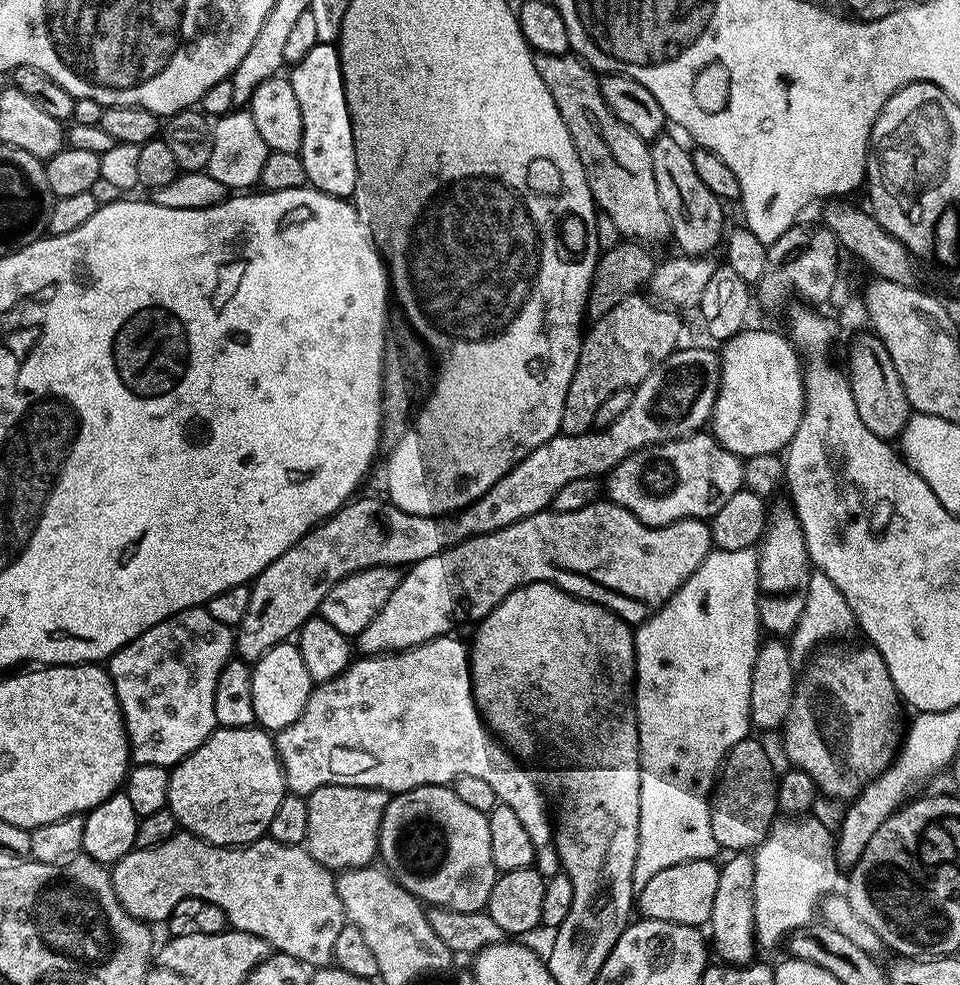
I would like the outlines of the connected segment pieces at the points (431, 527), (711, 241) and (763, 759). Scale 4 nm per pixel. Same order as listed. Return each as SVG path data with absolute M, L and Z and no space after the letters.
M683 348L667 356L641 384L636 385L630 398L630 406L626 406L626 411L618 414L618 418L614 418L610 426L583 432L577 436L557 434L550 437L545 444L519 460L505 476L498 478L498 482L494 482L494 486L490 486L486 494L482 494L474 503L467 504L458 512L447 516L411 516L394 506L387 498L379 500L376 496L361 495L349 500L329 520L322 521L310 529L301 540L294 542L294 546L290 546L290 550L286 550L282 558L270 562L270 566L266 566L266 570L262 570L262 574L256 577L251 585L252 593L250 606L246 606L246 618L242 618L234 632L234 648L239 659L258 661L262 654L266 654L266 650L270 650L275 644L285 643L289 638L295 637L301 626L311 616L319 613L320 604L326 598L326 594L330 594L332 587L350 574L367 568L411 566L422 562L422 558L434 558L434 554L444 551L445 548L453 548L471 536L502 530L522 518L530 518L545 511L558 494L558 490L562 490L566 482L574 482L574 478L603 477L611 472L614 466L618 466L618 462L622 462L639 448L697 435L703 429L700 427L703 424L705 427L711 421L712 411L720 394L720 357L708 348Z
M661 134L651 143L651 166L654 168L655 185L658 186L659 198L667 212L670 234L676 240L683 255L704 256L714 252L714 248L723 241L726 227L724 228L724 204L719 200L705 182L695 173L691 151L669 134Z
M755 738L738 742L738 746L728 751L711 799L710 826L714 826L714 838L721 849L735 854L760 847L778 816L777 783L778 772L772 769L767 750Z

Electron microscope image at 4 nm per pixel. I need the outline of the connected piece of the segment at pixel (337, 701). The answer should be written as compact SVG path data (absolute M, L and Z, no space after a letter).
M449 634L447 636L439 636L438 638L434 638L430 642L426 642L425 644L419 644L418 646L414 646L413 648L407 648L406 650L402 650L401 652L390 652L383 656L364 656L363 658L353 659L352 663L348 665L348 668L342 674L338 674L332 680L325 680L323 682L317 683L315 687L313 687L312 693L310 694L310 698L308 699L307 706L302 710L302 714L298 719L296 719L293 724L290 726L286 726L282 731L275 733L274 739L276 742L276 753L280 756L280 765L284 767L284 782L289 793L307 797L314 790L318 790L322 786L330 786L333 784L334 786L354 786L355 788L381 788L382 791L387 792L389 794L399 794L402 792L409 792L410 790L414 790L415 788L421 788L422 786L426 786L427 784L442 784L445 786L451 785L459 776L465 776L466 774L474 774L474 778L483 778L486 782L490 782L490 786L494 789L494 794L496 795L497 801L499 803L505 804L506 806L510 806L515 810L518 814L518 818L522 822L522 826L526 826L526 834L530 834L530 842L534 842L534 850L536 851L536 862L535 868L543 874L546 878L551 878L557 873L561 871L560 866L560 855L556 852L556 846L554 843L554 820L550 815L550 804L544 801L544 792L545 789L542 787L540 789L540 784L538 781L532 777L532 772L528 768L523 768L521 761L517 759L515 755L499 739L494 738L493 733L490 731L487 723L482 719L480 715L480 711L476 708L476 699L474 698L474 694L472 693L472 661L470 659L470 648L467 643L464 644L460 640L455 640L455 635Z

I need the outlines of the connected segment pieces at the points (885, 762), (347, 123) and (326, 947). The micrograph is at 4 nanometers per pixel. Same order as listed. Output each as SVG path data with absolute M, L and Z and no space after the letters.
M861 642L857 648L832 648L827 650L820 650L811 657L812 665L808 669L801 671L798 676L798 683L796 685L796 694L794 702L790 708L788 719L784 721L782 735L784 735L784 752L788 755L788 764L793 768L802 770L810 774L814 778L817 789L821 793L824 792L832 800L844 800L843 802L851 802L855 800L856 796L862 789L873 780L874 777L879 776L880 773L888 769L888 765L892 763L894 757L898 752L898 737L902 732L902 724L900 728L900 708L902 709L902 701L900 695L896 693L894 682L890 678L890 670L886 666L886 662L882 658L882 654L878 654L878 650L872 647L867 642Z
M335 43L316 44L302 62L291 65L288 81L298 97L298 110L302 110L302 146L298 155L302 166L306 166L308 184L331 196L351 197L356 191L358 166L339 47Z
M177 834L171 840L164 840L160 844L155 844L152 848L136 848L127 852L118 863L111 865L110 873L113 889L118 899L125 910L134 918L145 922L153 922L152 920L164 922L167 921L168 917L172 915L172 912L183 900L204 900L207 904L216 904L220 907L228 915L229 925L235 931L254 934L258 938L268 941L273 949L282 951L287 956L298 958L302 963L309 966L324 966L332 960L334 944L338 942L338 934L342 934L346 923L342 898L338 896L338 890L336 889L336 876L329 869L323 868L303 847L286 846L271 838L256 840L253 844L245 844L243 846L221 846L208 844L205 840L201 840L199 836Z

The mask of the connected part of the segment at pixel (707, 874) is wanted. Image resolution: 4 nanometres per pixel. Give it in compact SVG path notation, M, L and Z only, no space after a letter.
M691 860L678 866L669 866L638 892L638 912L645 920L661 920L685 924L691 928L707 925L712 919L714 894L718 891L719 867L711 860Z

